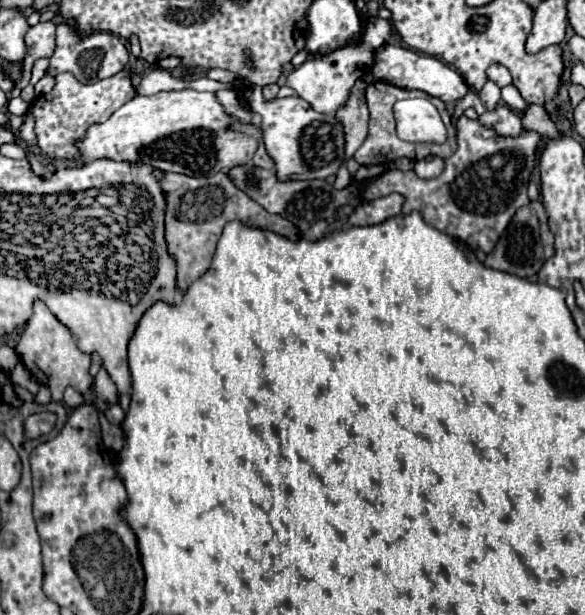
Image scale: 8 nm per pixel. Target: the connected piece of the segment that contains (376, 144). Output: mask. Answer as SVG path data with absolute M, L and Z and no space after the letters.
M371 82L367 88L365 88L365 98L367 98L367 106L369 106L369 114L371 114L371 120L369 120L369 134L365 138L365 142L361 144L361 148L355 152L355 160L363 166L371 166L371 164L385 164L385 162L393 162L401 156L405 158L411 158L411 160L423 160L425 156L441 156L443 160L447 160L455 150L457 150L457 136L455 136L455 126L451 122L451 116L449 116L449 138L447 138L447 144L411 144L411 142L403 142L399 140L397 132L395 132L395 118L393 118L393 104L397 100L403 100L403 98L411 98L411 90L403 90L403 88L397 88L397 86L391 86L387 82Z

